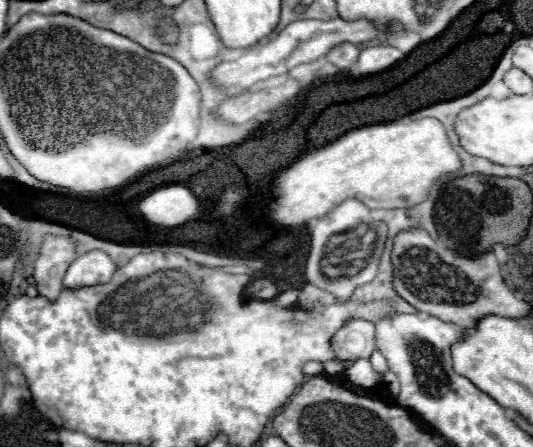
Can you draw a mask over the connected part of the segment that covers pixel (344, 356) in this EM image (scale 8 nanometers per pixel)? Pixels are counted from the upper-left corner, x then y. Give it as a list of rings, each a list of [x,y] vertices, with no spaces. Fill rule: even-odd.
[[[348,321],[332,339],[332,349],[340,361],[370,359],[376,351],[376,329],[370,321]]]

